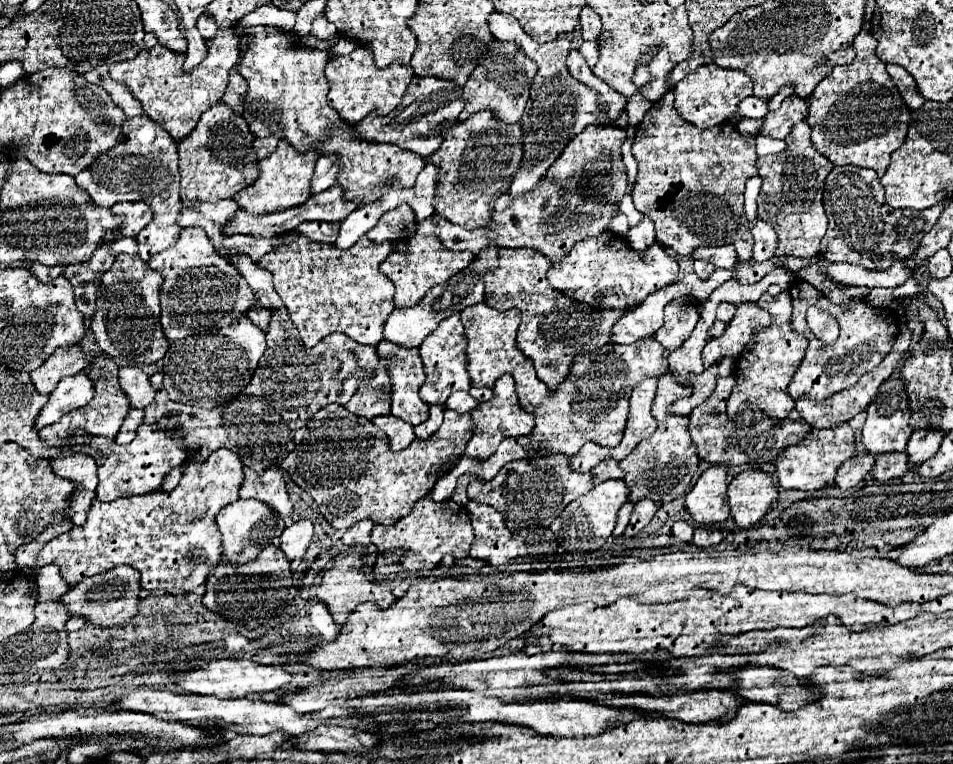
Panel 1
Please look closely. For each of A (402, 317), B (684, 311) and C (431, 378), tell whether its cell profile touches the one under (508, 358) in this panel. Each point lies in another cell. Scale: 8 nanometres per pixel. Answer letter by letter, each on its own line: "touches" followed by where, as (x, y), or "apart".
A: touches (471, 305)
B: touches (660, 343)
C: touches (466, 348)

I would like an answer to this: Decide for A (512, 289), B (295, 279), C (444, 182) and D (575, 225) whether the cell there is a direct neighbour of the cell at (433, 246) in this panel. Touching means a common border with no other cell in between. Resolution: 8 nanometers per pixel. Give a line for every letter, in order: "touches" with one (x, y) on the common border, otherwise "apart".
A: apart
B: touches (388, 277)
C: apart
D: touches (446, 246)

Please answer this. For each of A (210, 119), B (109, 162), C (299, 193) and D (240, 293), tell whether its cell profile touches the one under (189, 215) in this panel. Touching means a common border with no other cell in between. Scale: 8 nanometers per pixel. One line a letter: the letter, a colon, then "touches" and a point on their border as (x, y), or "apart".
A: touches (207, 201)
B: touches (179, 218)
C: touches (236, 203)
D: touches (204, 232)

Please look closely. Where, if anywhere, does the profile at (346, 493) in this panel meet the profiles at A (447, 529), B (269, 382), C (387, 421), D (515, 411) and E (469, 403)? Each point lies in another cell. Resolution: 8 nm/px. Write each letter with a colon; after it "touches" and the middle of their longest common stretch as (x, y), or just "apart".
A: touches (403, 516)
B: touches (303, 426)
C: touches (387, 439)
D: touches (471, 433)
E: touches (456, 410)

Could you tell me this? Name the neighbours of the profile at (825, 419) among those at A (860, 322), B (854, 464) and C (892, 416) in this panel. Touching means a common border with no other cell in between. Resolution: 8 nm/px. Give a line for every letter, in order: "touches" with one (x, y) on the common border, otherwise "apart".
A: touches (829, 396)
B: apart
C: touches (876, 395)

